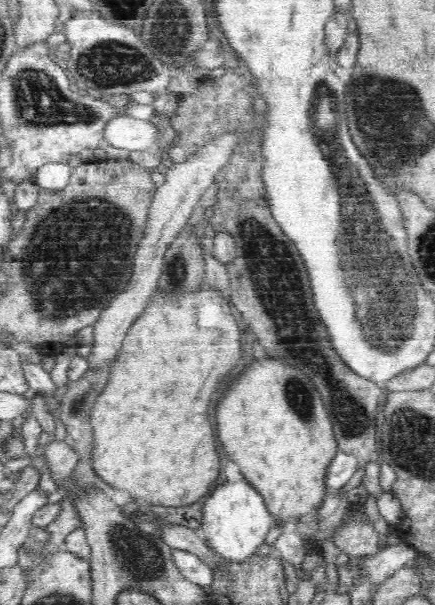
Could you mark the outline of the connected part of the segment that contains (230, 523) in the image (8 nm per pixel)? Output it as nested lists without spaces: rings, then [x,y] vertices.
[[[243,479],[235,482],[226,481],[215,488],[204,503],[200,529],[215,555],[223,561],[238,564],[249,560],[249,557],[258,551],[272,526],[273,520],[267,511],[263,496]]]

